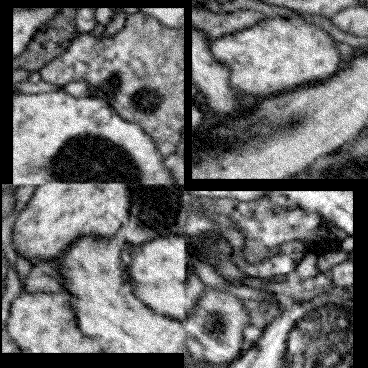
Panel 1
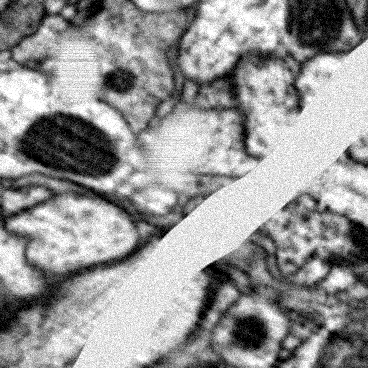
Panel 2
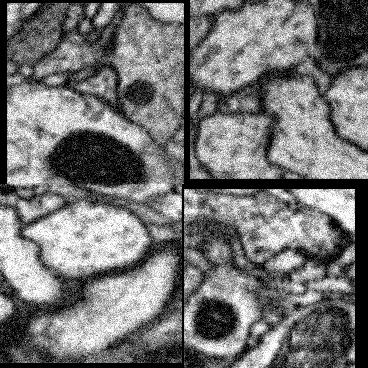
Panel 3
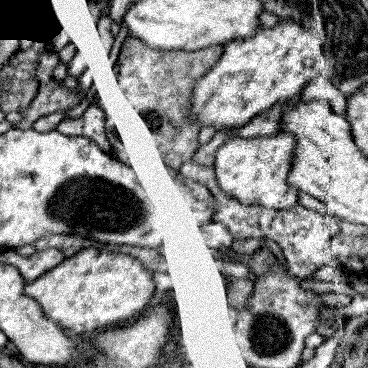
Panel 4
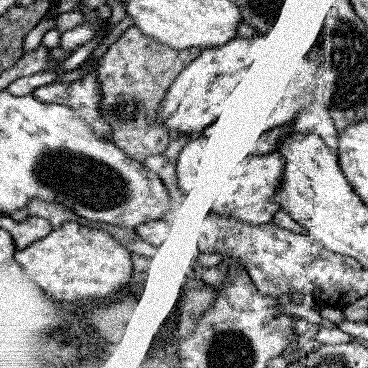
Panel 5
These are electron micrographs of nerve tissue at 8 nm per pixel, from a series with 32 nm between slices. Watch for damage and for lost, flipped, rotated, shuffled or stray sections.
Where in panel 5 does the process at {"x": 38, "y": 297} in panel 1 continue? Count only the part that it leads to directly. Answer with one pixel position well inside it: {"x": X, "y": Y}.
{"x": 243, "y": 186}

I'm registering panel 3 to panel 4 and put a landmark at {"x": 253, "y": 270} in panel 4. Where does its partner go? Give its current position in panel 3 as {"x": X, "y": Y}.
{"x": 202, "y": 254}

